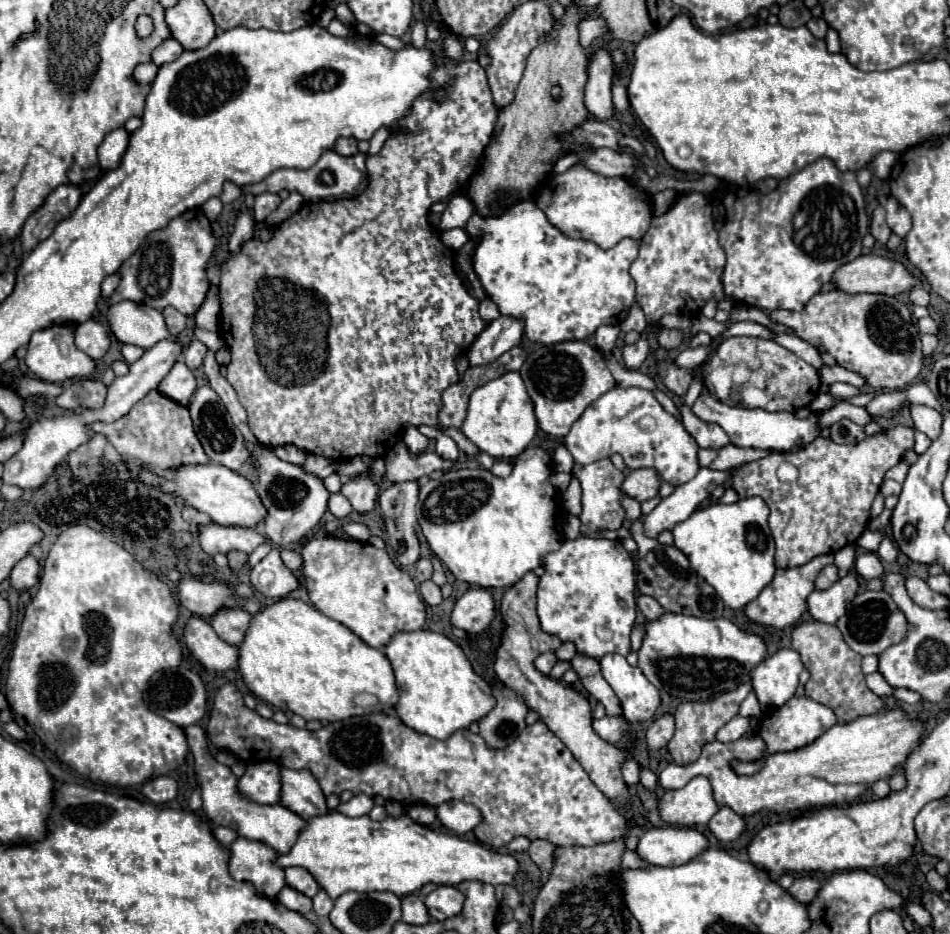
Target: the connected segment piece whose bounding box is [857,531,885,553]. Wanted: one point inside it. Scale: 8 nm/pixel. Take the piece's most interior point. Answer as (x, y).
(870, 541)

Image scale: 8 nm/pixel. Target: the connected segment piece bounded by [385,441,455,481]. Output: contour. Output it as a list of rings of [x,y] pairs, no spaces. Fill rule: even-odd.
[[[399,441],[399,445],[395,445],[395,449],[391,449],[391,453],[387,453],[385,457],[385,465],[387,465],[387,473],[385,477],[391,481],[411,481],[411,479],[419,479],[419,477],[427,477],[433,471],[449,471],[455,467],[455,461],[447,461],[443,457],[439,457],[437,453],[421,453],[417,457],[413,457],[405,443]]]

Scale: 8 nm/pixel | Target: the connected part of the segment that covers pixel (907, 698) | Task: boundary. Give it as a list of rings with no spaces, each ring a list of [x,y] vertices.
[[[895,689],[893,697],[897,697],[897,699],[905,701],[905,703],[919,703],[919,701],[923,701],[923,697],[921,697],[919,693],[911,691],[911,689]]]

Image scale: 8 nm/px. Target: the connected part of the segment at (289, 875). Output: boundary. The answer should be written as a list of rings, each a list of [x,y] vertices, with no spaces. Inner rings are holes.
[[[287,867],[285,869],[285,879],[287,885],[291,885],[293,889],[299,889],[301,893],[305,893],[307,897],[315,897],[315,893],[319,891],[317,881],[313,879],[313,875],[303,869],[303,867]]]

